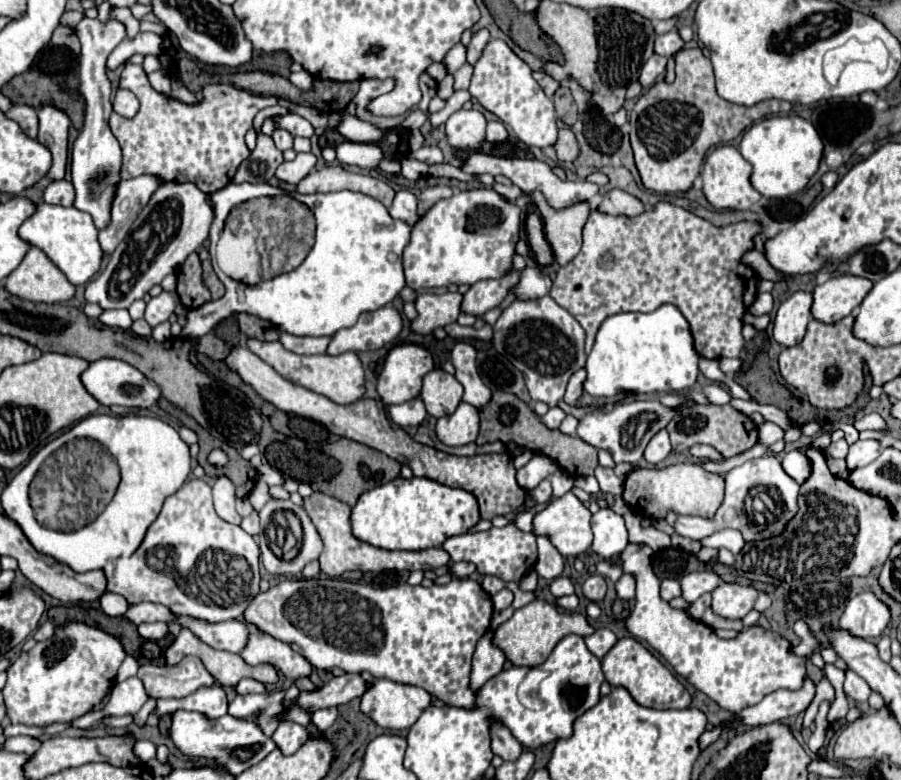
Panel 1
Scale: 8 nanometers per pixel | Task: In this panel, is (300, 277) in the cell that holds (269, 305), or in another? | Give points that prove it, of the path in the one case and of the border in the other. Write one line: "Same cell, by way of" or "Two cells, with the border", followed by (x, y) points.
Same cell, by way of (283, 291)

